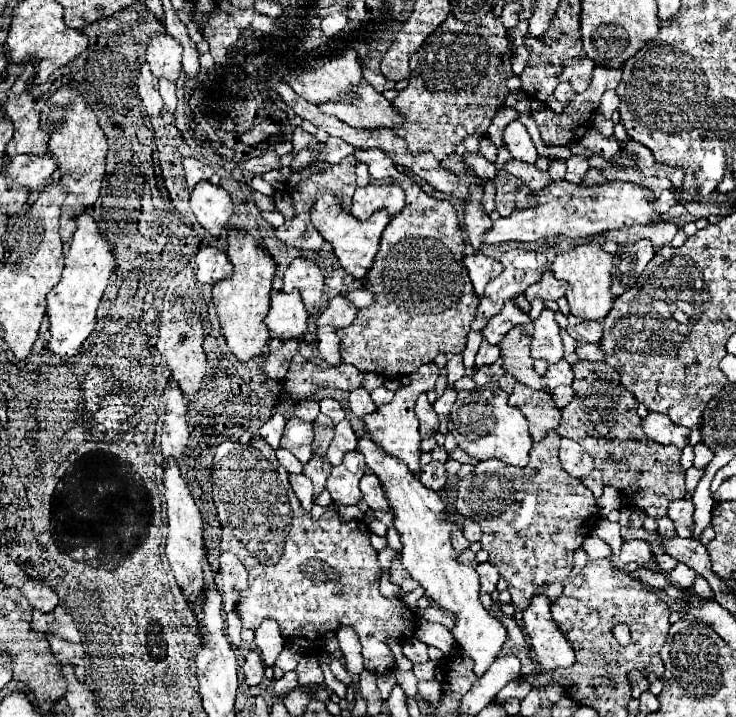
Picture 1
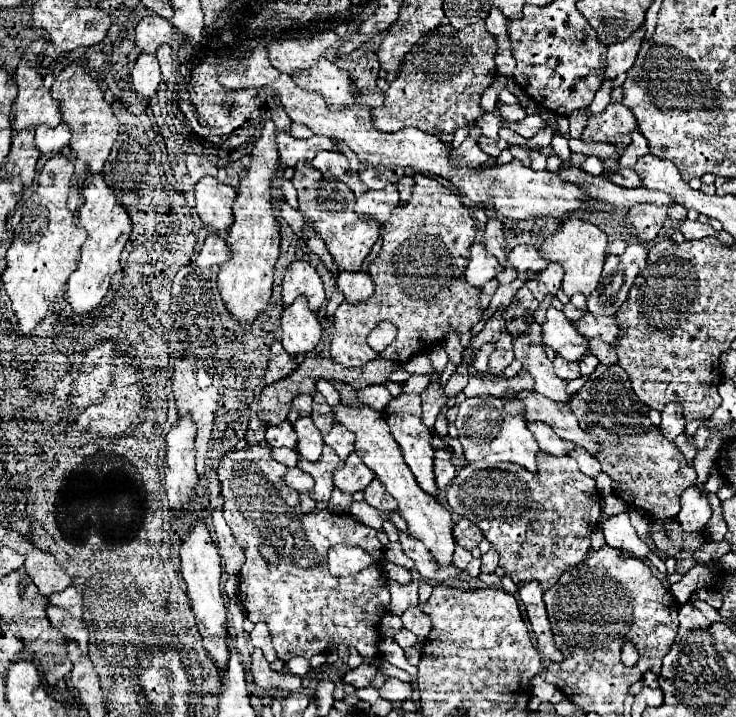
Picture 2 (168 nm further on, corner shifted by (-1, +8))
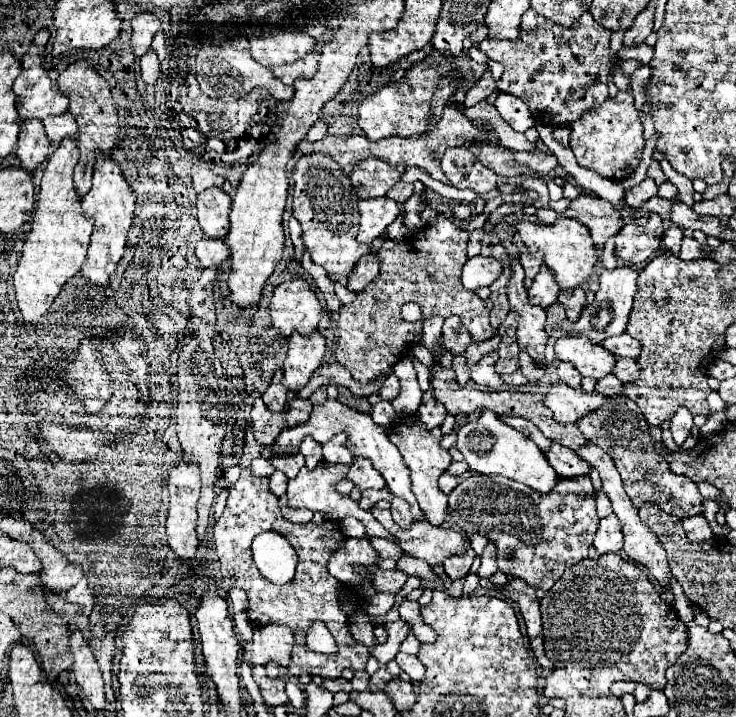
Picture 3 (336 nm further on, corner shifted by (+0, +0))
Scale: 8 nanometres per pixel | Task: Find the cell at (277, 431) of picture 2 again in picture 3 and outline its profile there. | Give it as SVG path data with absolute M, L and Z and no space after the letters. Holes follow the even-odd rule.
M296 454L296 456L274 456L274 468L284 472L288 478L298 476L302 466L304 466L304 456L302 454Z

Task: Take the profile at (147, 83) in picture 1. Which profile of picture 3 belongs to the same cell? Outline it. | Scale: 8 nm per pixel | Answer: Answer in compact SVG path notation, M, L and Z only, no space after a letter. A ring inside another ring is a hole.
M152 48L140 58L139 65L144 83L146 85L156 84L160 73L160 60L158 60L158 56L156 56L156 52Z

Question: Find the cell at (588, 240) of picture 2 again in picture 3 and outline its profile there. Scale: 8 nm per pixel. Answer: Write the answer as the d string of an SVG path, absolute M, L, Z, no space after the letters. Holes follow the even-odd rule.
M520 218L520 220L516 220L516 230L518 230L522 242L526 244L526 248L530 252L534 252L534 250L544 252L544 264L554 272L554 280L564 290L572 290L572 288L582 286L588 280L588 276L592 274L592 268L598 262L598 250L592 244L590 230L584 224L580 224L578 220L560 218L558 222L554 222L550 226L544 226L540 222Z

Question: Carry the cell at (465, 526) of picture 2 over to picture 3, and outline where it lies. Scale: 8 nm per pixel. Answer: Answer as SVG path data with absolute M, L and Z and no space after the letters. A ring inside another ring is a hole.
M468 542L468 550L460 556L450 556L444 560L444 572L448 574L450 580L460 580L464 576L468 576L470 572L470 566L472 566L472 560L474 560L474 550L470 548L470 542Z

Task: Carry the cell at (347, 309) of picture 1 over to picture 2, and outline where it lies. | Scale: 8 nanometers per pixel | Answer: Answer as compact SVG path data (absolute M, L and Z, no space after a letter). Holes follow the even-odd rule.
M341 272L337 278L337 286L343 292L345 302L349 304L359 304L373 292L373 282L367 272Z

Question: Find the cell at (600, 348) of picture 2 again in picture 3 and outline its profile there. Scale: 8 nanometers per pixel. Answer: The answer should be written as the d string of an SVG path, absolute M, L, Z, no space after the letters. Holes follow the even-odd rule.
M618 358L616 368L614 368L614 376L616 376L618 380L622 380L624 384L634 382L634 380L638 378L638 364L636 364L636 360Z

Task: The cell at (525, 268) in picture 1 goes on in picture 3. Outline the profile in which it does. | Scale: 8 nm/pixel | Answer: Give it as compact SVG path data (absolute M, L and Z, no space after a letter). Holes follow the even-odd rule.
M526 252L526 254L522 254L520 264L522 264L522 268L524 268L526 278L534 278L534 276L538 274L540 266L542 266L542 254L540 254L540 252L536 252L536 254Z

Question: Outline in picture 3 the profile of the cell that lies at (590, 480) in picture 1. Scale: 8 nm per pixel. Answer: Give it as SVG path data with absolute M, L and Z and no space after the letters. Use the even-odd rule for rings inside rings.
M552 442L552 446L544 454L546 454L546 460L550 462L550 466L556 470L556 474L562 478L582 476L590 470L588 462L584 462L576 452L572 452L570 448L566 448L558 442Z

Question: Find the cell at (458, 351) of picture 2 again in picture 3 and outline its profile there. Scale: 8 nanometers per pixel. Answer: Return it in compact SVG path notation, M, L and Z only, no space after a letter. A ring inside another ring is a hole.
M458 316L446 318L446 322L442 326L442 336L444 336L444 348L450 350L452 354L464 352L472 342L470 332L464 328L464 324Z

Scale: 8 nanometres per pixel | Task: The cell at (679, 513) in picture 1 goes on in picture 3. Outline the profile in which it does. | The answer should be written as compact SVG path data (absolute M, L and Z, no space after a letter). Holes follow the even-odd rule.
M702 514L684 518L682 524L684 524L684 530L686 530L686 536L688 536L692 542L706 542L706 540L710 540L710 538L714 536L710 524L706 522L706 518L704 518Z

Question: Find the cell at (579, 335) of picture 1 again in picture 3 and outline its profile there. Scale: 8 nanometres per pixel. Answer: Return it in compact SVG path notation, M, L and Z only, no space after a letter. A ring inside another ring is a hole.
M626 332L624 334L618 334L618 336L612 336L608 340L602 342L604 348L608 348L614 356L622 356L622 358L632 358L632 360L638 360L640 356L640 344L638 340L634 340L632 336L628 336Z

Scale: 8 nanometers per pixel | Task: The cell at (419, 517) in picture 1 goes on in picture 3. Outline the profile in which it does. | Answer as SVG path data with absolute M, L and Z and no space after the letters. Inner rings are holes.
M326 400L324 404L320 406L314 406L312 414L310 414L310 420L306 424L298 424L298 426L288 426L284 428L278 438L274 440L274 446L272 446L272 454L298 454L300 452L300 444L306 436L312 436L316 442L324 444L330 440L330 436L334 434L340 434L344 432L348 436L348 450L354 454L354 456L364 456L372 462L372 466L384 476L386 484L388 484L388 490L398 496L398 498L404 498L408 504L410 504L410 510L412 510L412 516L414 520L424 520L424 514L416 502L416 496L410 488L410 472L398 452L398 448L388 440L388 432L386 428L374 424L374 420L370 418L370 414L364 414L364 412L358 412L358 410L352 410L344 404L340 404L338 400Z

